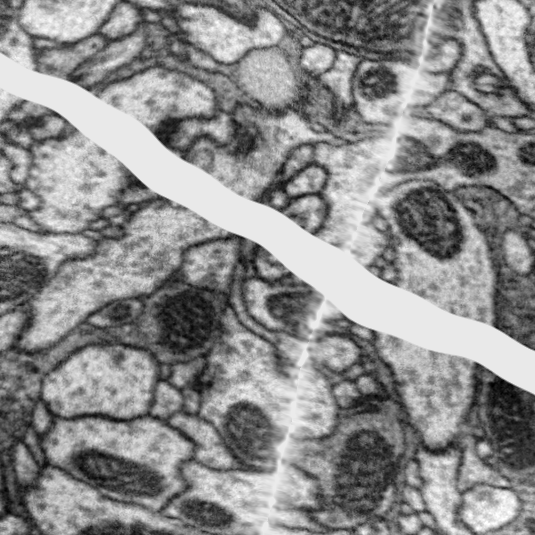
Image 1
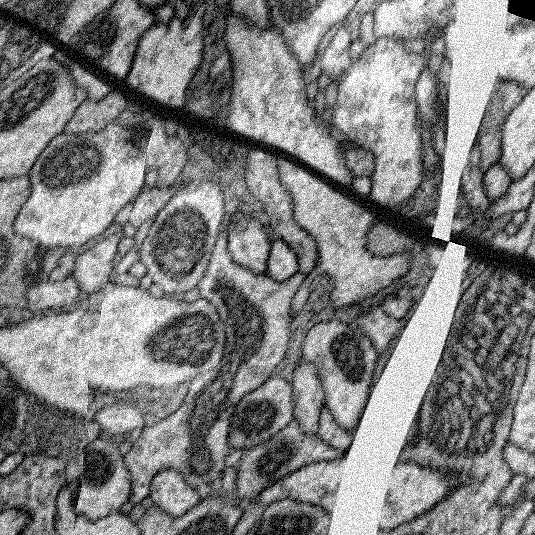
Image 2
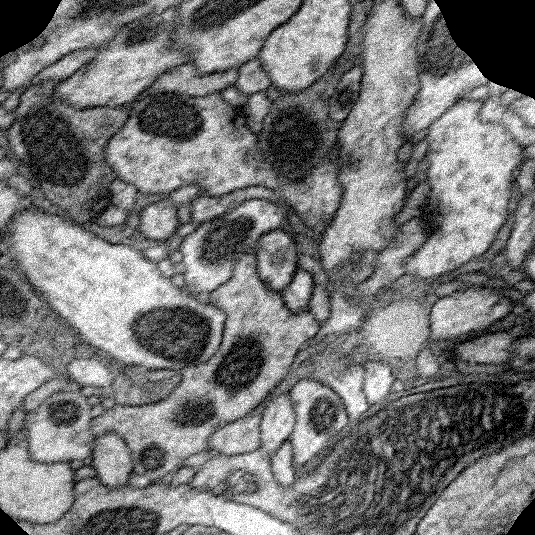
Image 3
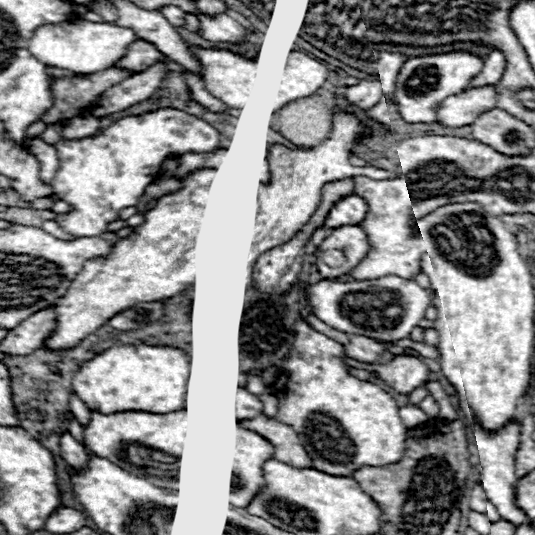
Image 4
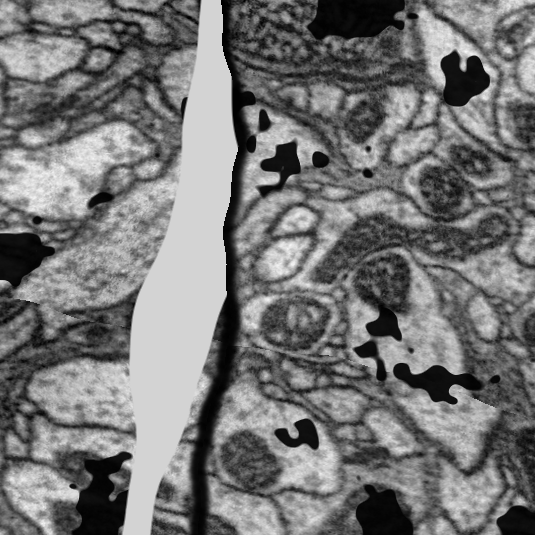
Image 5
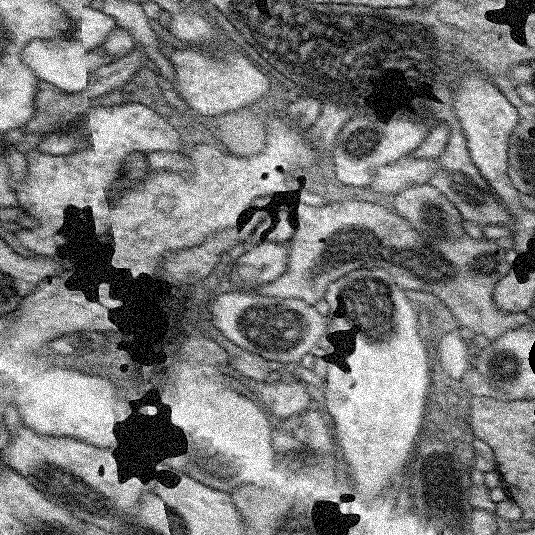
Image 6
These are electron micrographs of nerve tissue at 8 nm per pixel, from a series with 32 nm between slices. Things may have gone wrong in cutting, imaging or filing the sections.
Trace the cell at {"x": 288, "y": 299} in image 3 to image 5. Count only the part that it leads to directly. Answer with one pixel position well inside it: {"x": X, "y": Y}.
{"x": 298, "y": 220}

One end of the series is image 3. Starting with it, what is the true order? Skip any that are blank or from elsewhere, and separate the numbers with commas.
3, 1, 4, 6, 2, 5

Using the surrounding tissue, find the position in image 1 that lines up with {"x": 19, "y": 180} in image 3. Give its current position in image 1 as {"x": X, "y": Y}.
{"x": 410, "y": 474}

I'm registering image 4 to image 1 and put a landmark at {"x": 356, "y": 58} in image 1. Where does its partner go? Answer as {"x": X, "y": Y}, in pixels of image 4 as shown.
{"x": 400, "y": 59}

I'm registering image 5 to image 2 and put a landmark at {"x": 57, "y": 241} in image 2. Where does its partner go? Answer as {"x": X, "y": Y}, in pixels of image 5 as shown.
{"x": 331, "y": 444}

